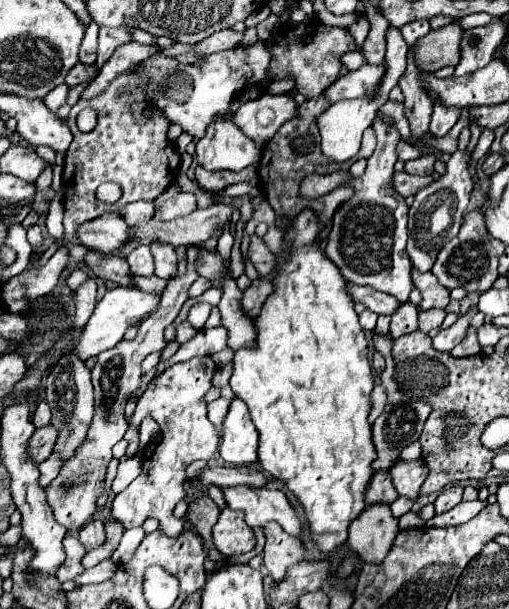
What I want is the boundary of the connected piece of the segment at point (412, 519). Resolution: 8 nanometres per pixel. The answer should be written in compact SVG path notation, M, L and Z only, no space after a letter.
M415 507L415 511L409 511L399 519L399 529L415 529L415 527L423 527L423 525L425 525L425 521L419 517L417 507Z

